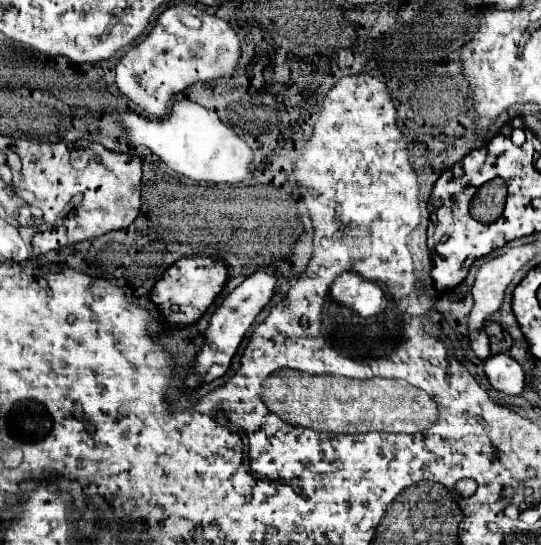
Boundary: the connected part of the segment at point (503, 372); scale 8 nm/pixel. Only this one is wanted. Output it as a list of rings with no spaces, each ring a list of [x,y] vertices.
[[[510,354],[488,356],[484,360],[484,374],[498,392],[518,396],[524,390],[522,366]]]

